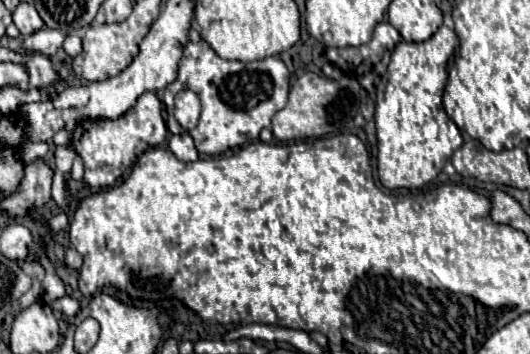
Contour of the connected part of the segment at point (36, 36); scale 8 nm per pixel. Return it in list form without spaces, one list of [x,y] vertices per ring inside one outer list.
[[[40,29],[36,33],[32,33],[30,37],[26,37],[22,43],[24,43],[24,49],[26,51],[36,51],[36,53],[44,53],[44,55],[56,55],[56,51],[62,47],[66,35],[62,31],[56,31],[56,29]]]

